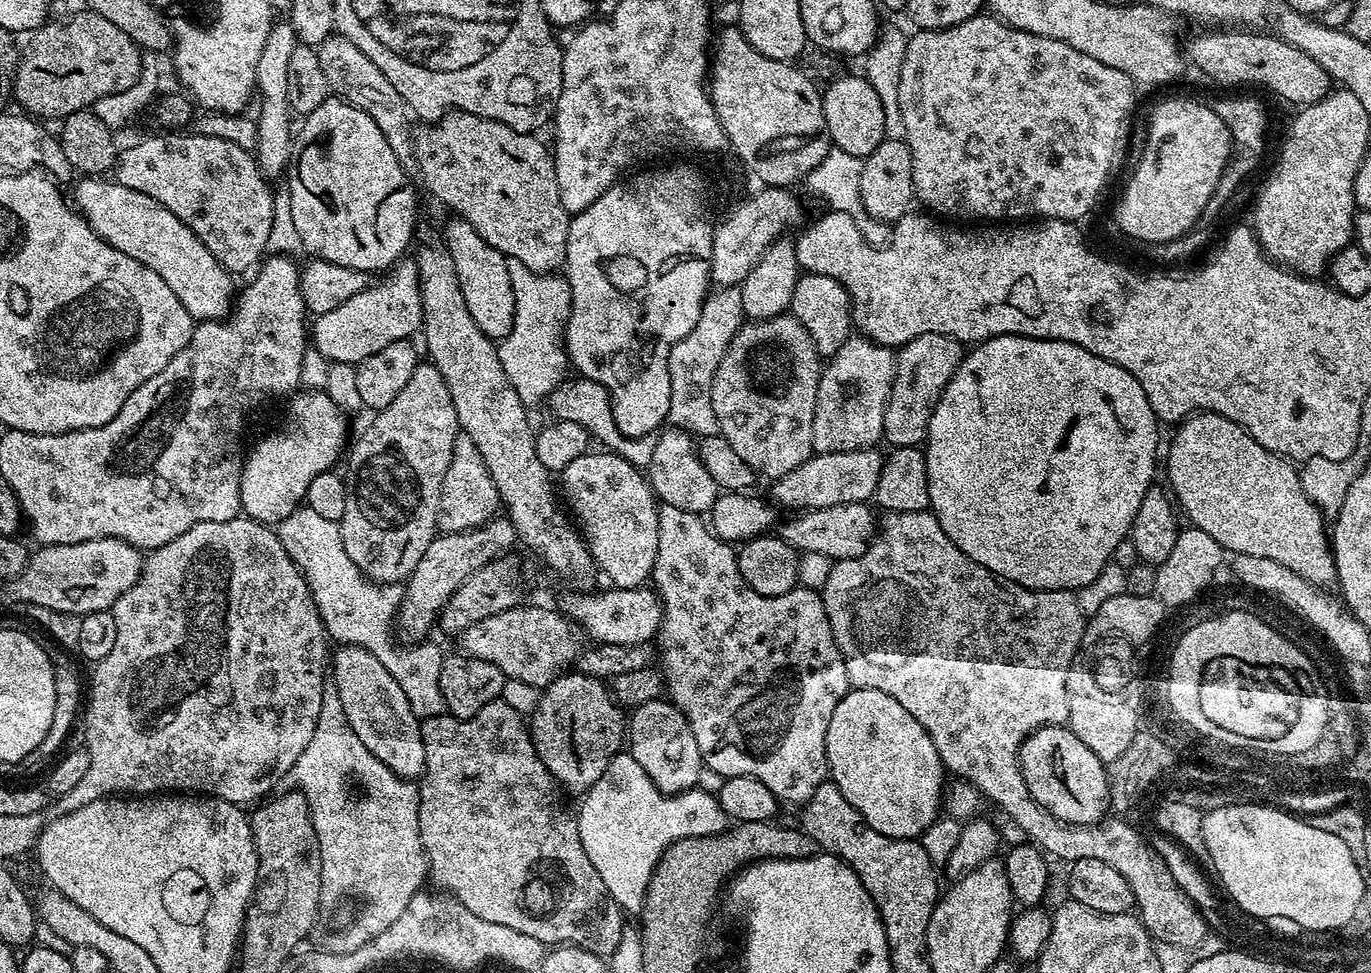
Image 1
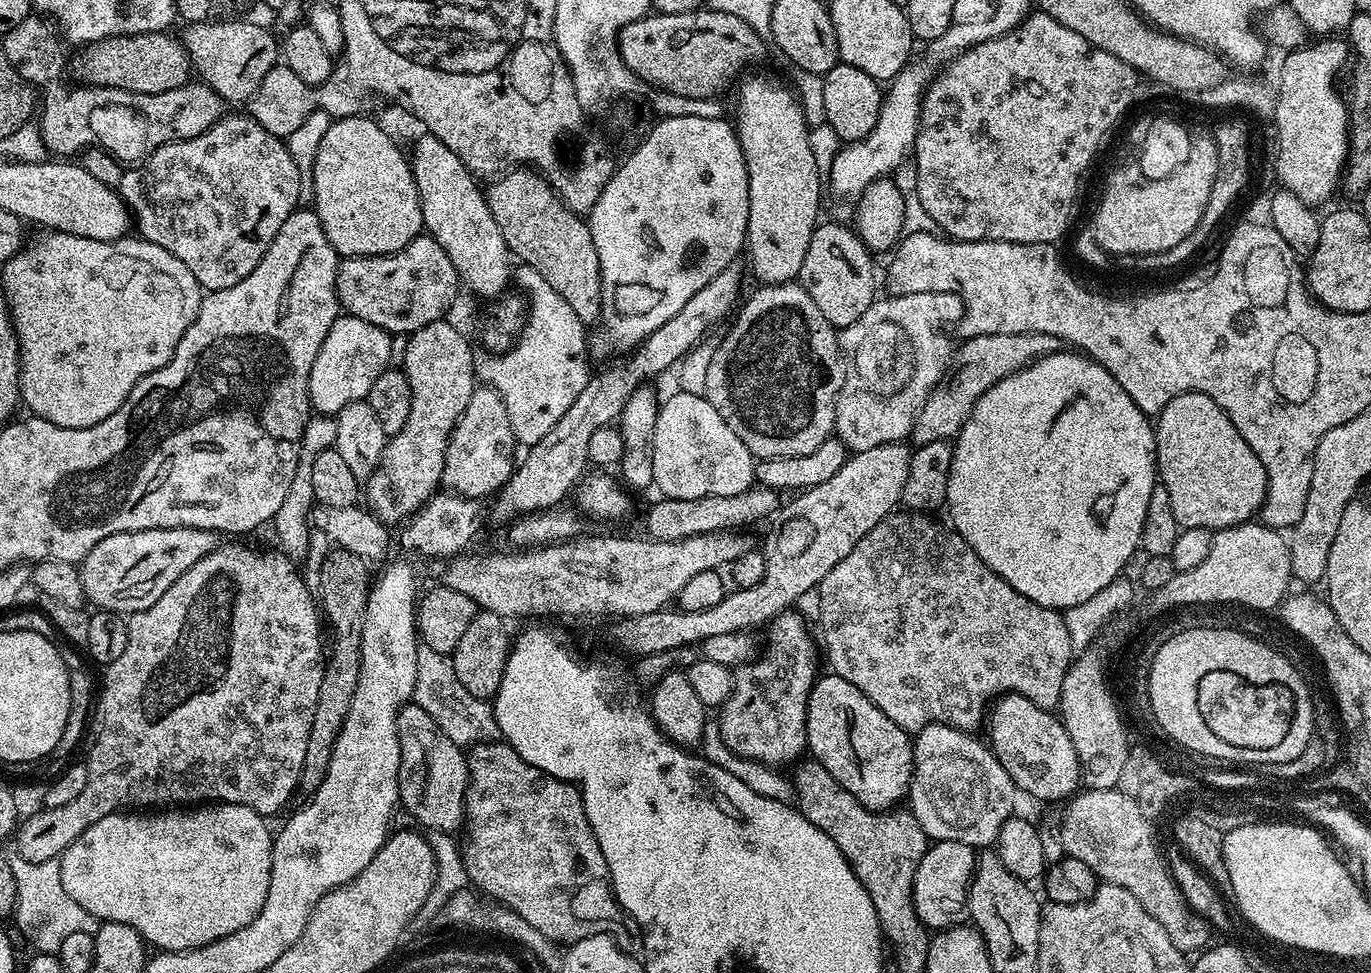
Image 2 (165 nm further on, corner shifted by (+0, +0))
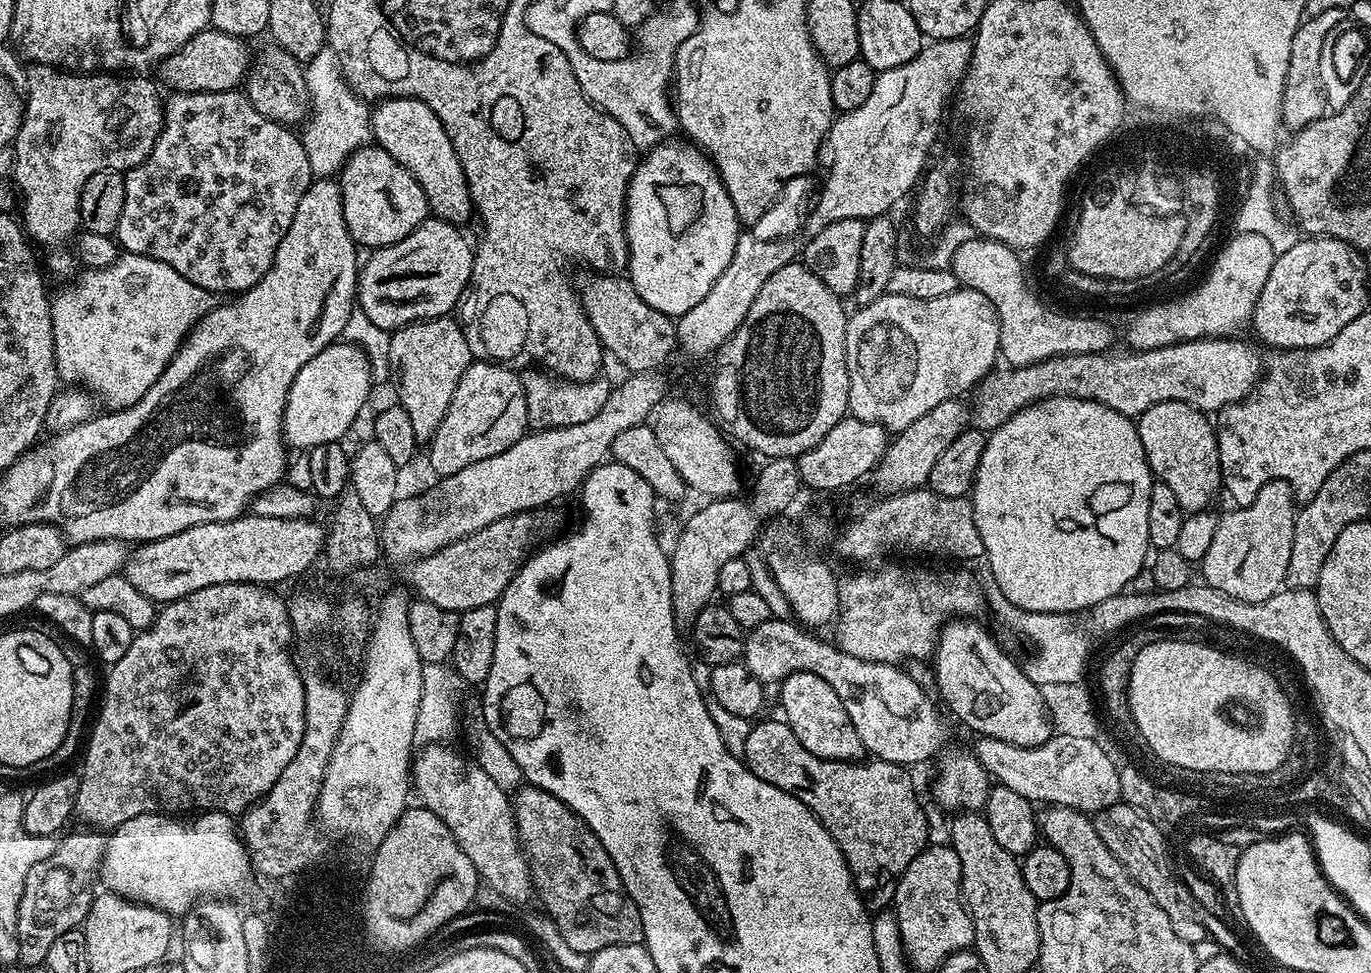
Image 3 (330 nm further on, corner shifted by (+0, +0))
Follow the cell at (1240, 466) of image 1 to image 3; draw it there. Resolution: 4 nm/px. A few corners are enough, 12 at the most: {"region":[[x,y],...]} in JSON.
{"region":[[1158,402],[1135,425],[1185,513],[1222,488],[1213,421]]}

